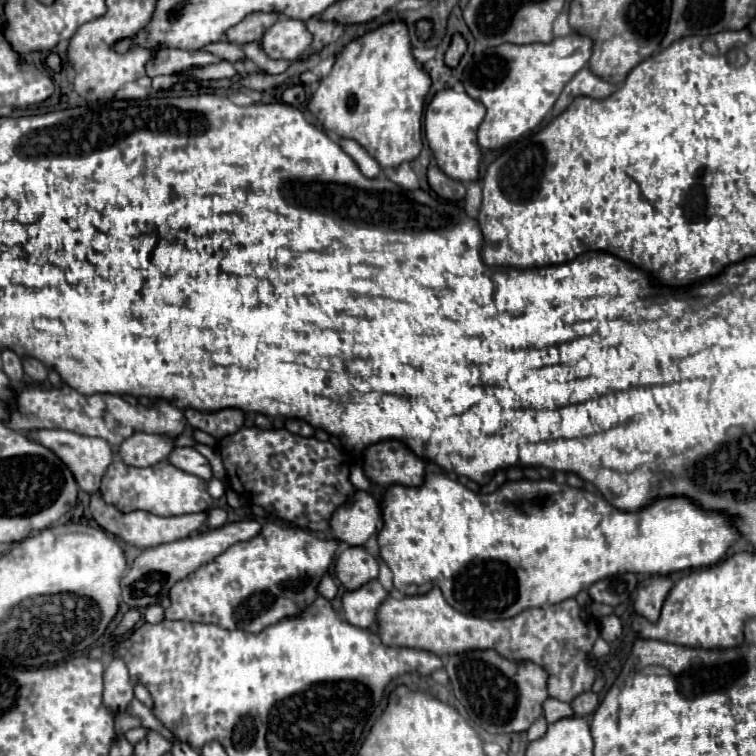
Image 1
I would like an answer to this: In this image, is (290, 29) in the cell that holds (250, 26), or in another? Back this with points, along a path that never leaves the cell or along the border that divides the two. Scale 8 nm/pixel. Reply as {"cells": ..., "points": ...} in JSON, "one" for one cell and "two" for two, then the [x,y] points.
{"cells":"two","points":[[260,41],[262,39],[262,36],[264,35],[264,32],[268,28],[270,28],[270,26],[273,26],[279,20],[279,17],[282,16]]}

